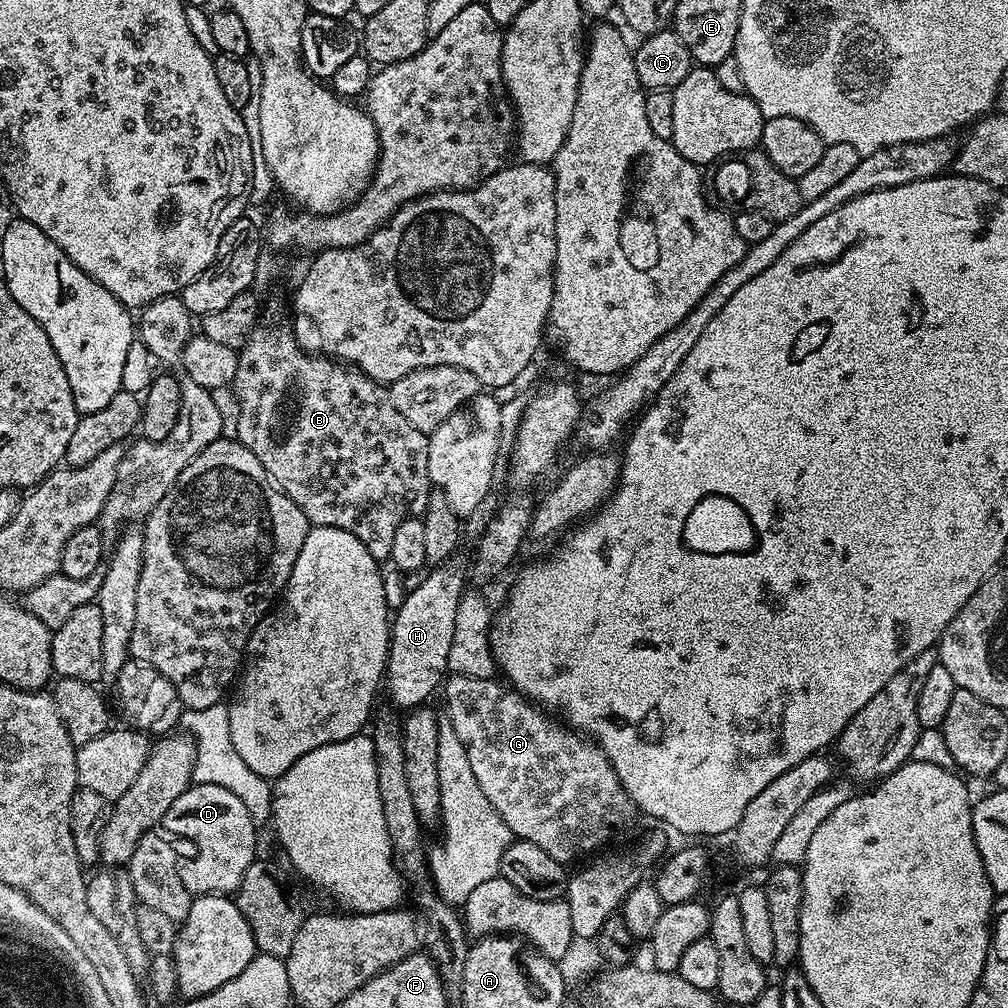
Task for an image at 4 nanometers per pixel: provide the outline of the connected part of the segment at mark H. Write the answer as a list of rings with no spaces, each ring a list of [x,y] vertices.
[[[457,554],[444,563],[435,565],[432,573],[405,598],[400,609],[395,609],[390,624],[386,688],[392,691],[397,709],[411,710],[437,695],[449,675],[448,659],[454,642],[455,615],[460,597],[465,593],[464,571],[468,564]]]

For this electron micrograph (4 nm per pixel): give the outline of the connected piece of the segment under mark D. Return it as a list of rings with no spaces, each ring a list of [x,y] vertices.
[[[193,783],[182,794],[178,794],[174,806],[170,806],[170,810],[166,810],[162,824],[163,827],[169,828],[167,831],[173,837],[181,836],[182,839],[189,840],[196,847],[196,861],[192,864],[193,870],[196,871],[196,880],[187,881],[188,891],[193,894],[235,893],[246,870],[258,858],[258,852],[256,852],[258,826],[247,813],[245,803],[224,786]]]

